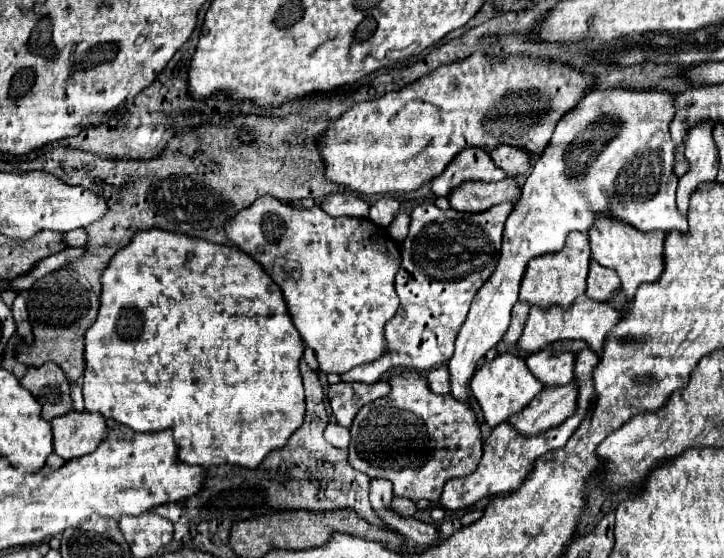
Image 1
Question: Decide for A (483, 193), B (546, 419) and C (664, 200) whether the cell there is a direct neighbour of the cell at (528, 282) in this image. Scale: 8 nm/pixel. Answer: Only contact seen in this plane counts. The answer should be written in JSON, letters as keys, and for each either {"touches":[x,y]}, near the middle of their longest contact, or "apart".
{"A":"apart","B":"apart","C":{"touches":[543,255]}}

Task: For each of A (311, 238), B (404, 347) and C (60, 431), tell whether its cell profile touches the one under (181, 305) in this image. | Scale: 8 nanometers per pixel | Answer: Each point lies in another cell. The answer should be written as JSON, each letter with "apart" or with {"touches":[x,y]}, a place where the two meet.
{"A":{"touches":[277,286]},"B":"apart","C":{"touches":[97,412]}}

